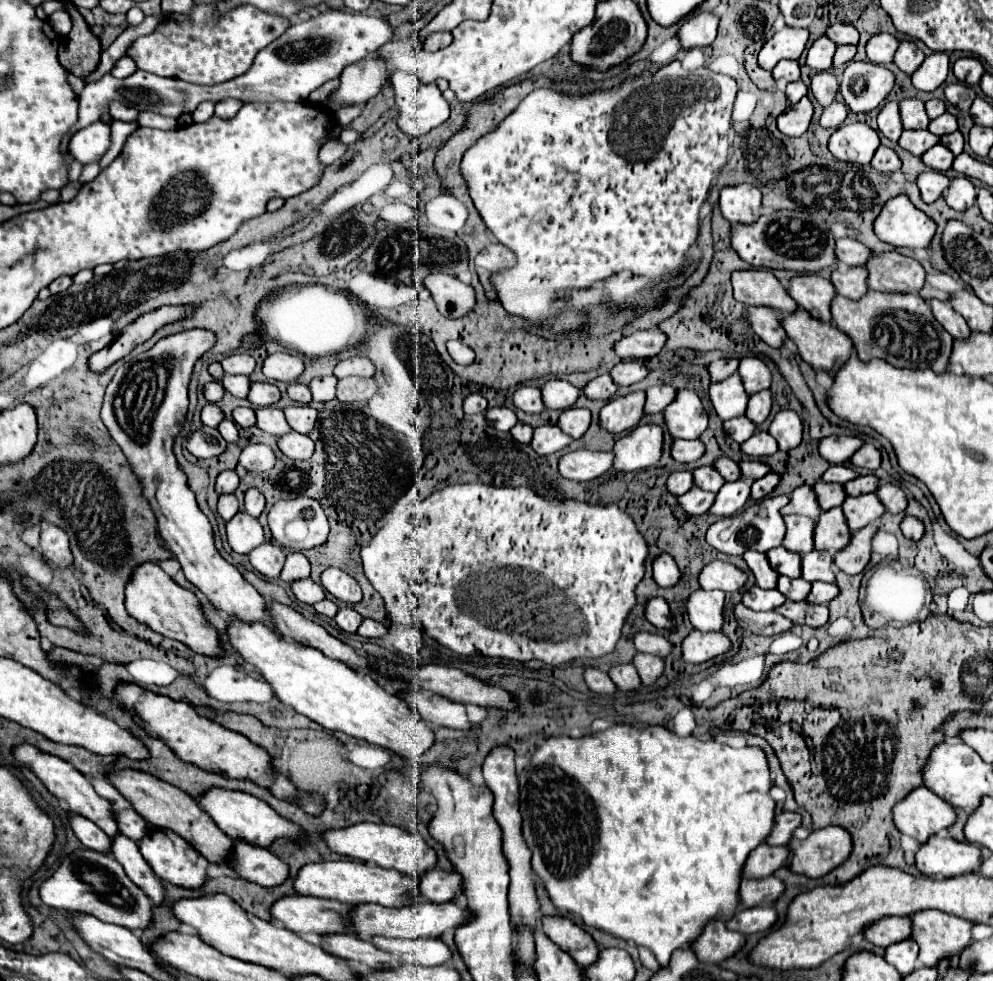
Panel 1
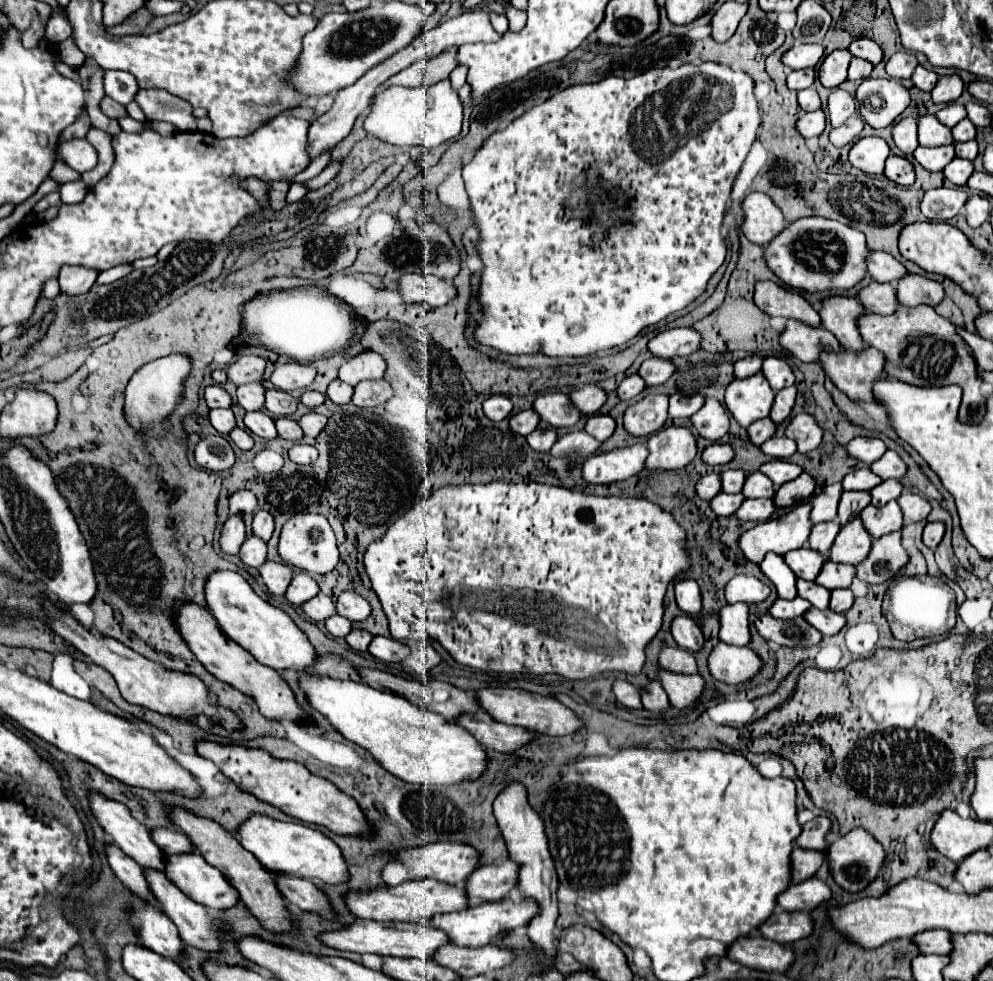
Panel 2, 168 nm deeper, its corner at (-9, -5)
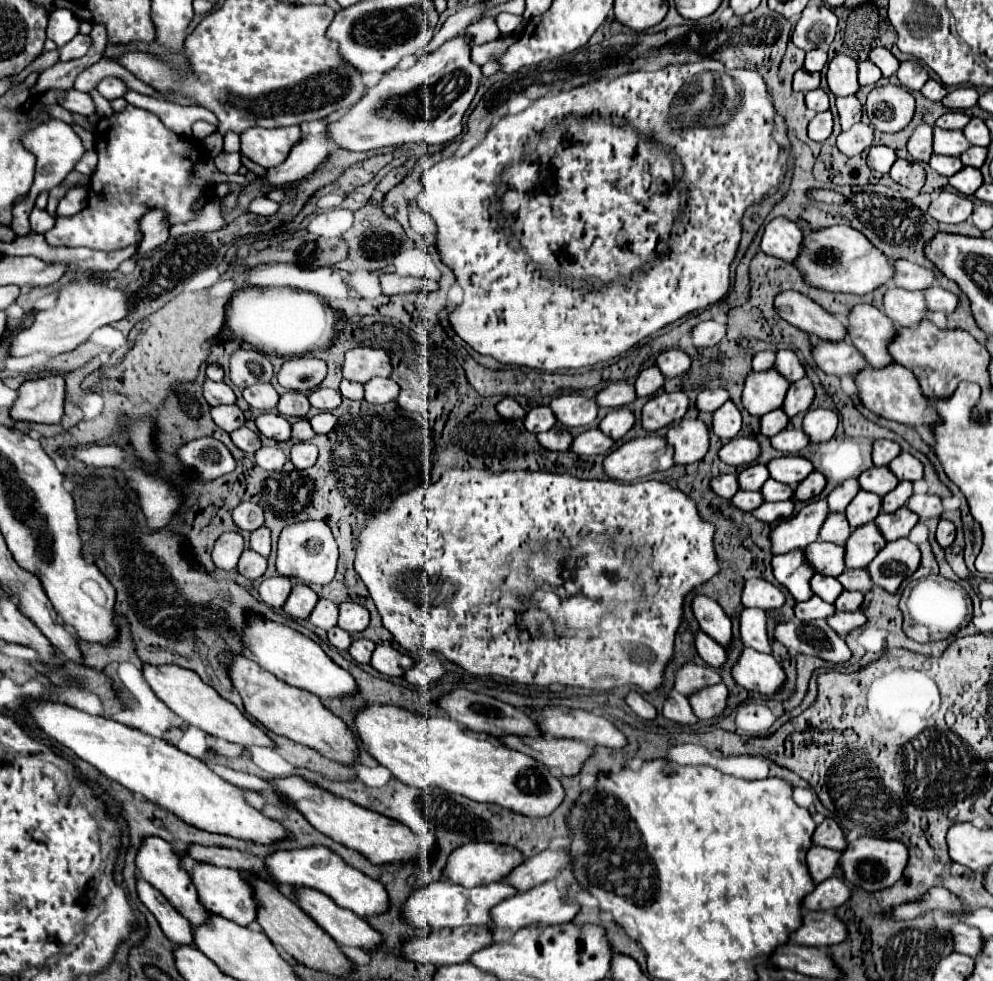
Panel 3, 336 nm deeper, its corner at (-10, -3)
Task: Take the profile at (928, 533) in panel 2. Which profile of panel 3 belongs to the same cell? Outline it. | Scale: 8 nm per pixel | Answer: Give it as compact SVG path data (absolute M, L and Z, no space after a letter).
M942 519L942 521L938 523L936 539L938 539L938 543L940 543L942 547L950 547L950 545L952 545L952 541L956 539L956 527L954 527L954 523L952 523L952 521Z

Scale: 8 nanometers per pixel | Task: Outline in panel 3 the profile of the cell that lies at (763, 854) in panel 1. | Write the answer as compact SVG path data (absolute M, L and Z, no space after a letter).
M812 847L806 855L806 863L808 863L808 871L812 875L812 879L816 883L826 881L828 877L832 877L834 869L838 867L842 853L826 849L826 847Z

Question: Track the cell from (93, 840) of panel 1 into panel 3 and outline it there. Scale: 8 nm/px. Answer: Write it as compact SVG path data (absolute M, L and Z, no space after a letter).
M138 879L138 895L140 895L140 901L158 919L164 935L174 945L194 945L194 933L190 923L186 923L178 913L174 913L174 909L166 903L166 899L162 899L162 895L158 895L158 891L154 891L154 887Z

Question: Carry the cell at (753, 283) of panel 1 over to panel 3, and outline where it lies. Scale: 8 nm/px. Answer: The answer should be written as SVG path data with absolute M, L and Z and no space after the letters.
M784 291L778 295L774 305L788 323L818 339L844 341L848 335L848 327L844 323L840 323L834 315L824 311L818 303L814 303L802 293Z

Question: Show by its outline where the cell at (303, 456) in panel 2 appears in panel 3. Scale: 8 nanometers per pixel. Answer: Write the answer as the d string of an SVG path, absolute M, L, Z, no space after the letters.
M294 443L292 451L290 451L290 461L294 463L296 469L308 469L316 463L318 457L318 449L312 443Z

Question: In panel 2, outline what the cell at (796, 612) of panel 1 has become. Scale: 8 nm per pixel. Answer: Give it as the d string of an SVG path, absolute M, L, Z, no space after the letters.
M811 607L809 611L805 611L803 619L813 625L821 635L835 635L845 627L845 615L837 615L831 609L815 609Z

